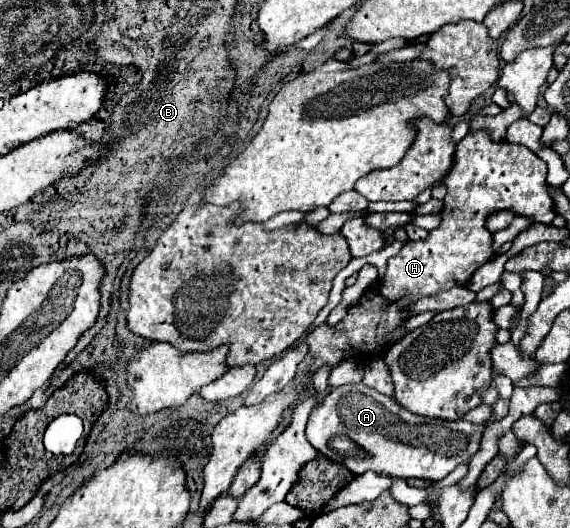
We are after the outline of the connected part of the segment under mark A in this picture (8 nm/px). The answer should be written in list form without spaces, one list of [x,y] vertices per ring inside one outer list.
[[[348,384],[328,392],[322,406],[312,410],[306,426],[306,438],[320,454],[328,458],[332,458],[328,442],[334,436],[346,434],[352,438],[368,452],[368,458],[342,460],[352,474],[374,470],[396,478],[442,480],[460,462],[468,462],[476,454],[484,426],[486,424],[470,424],[466,420],[428,420],[426,416],[416,416],[406,408],[400,408],[394,398],[388,398],[374,388],[364,384]]]

